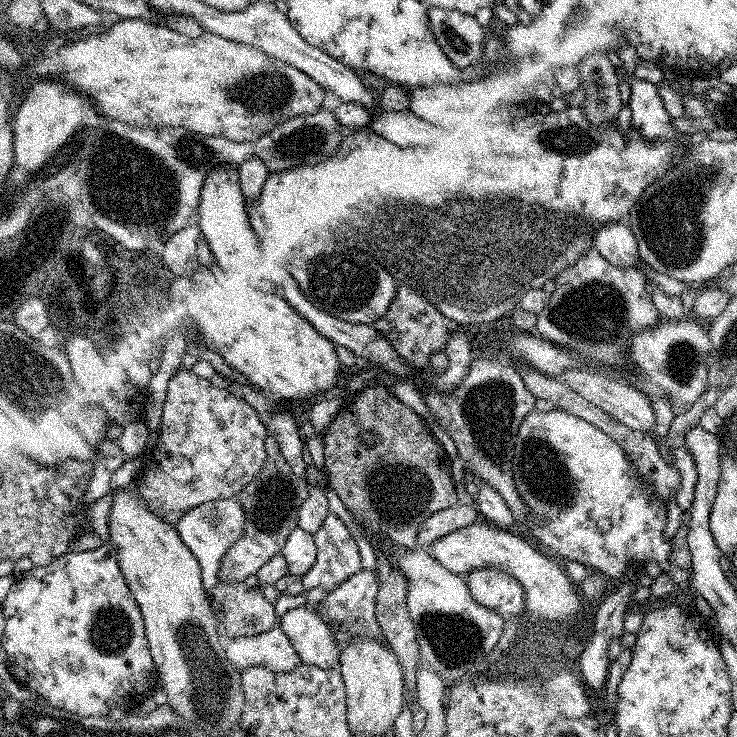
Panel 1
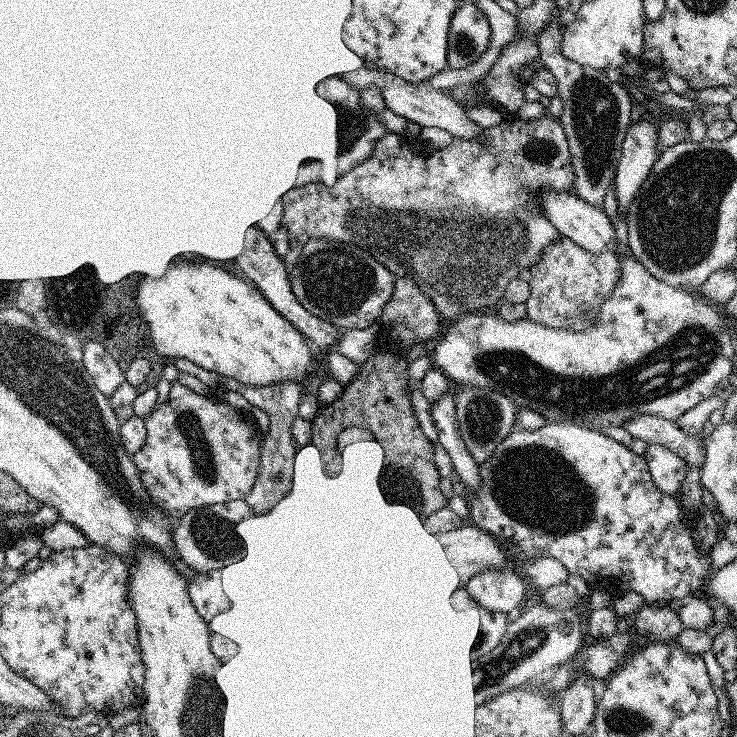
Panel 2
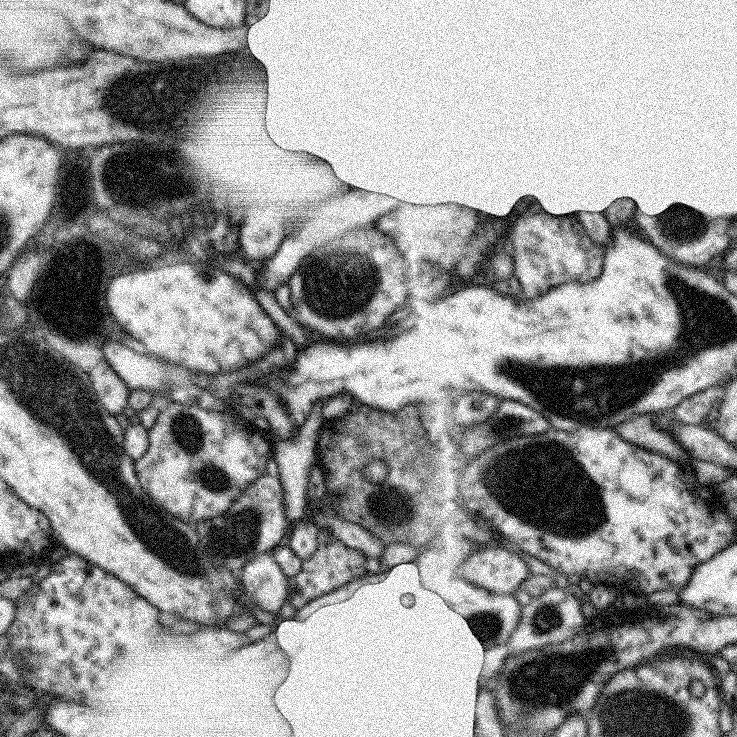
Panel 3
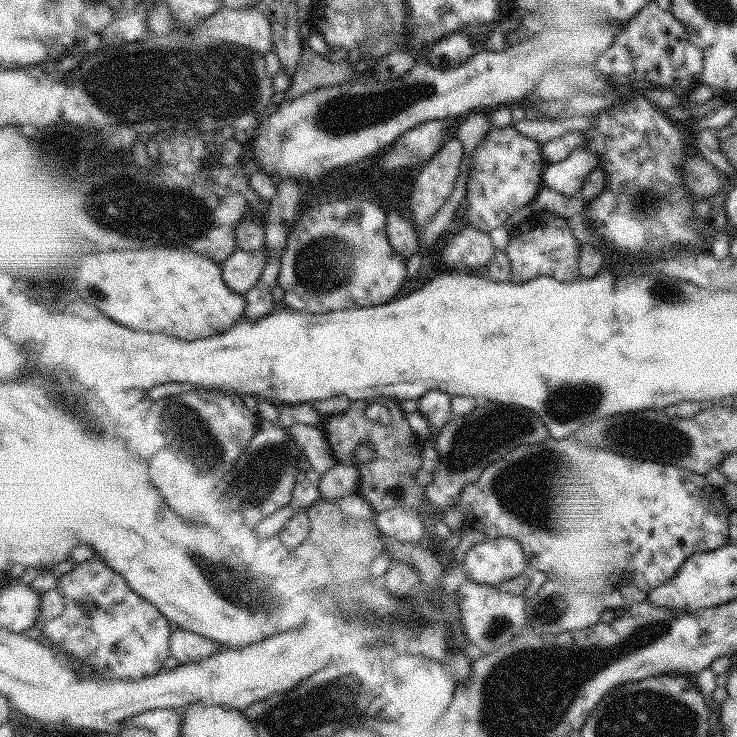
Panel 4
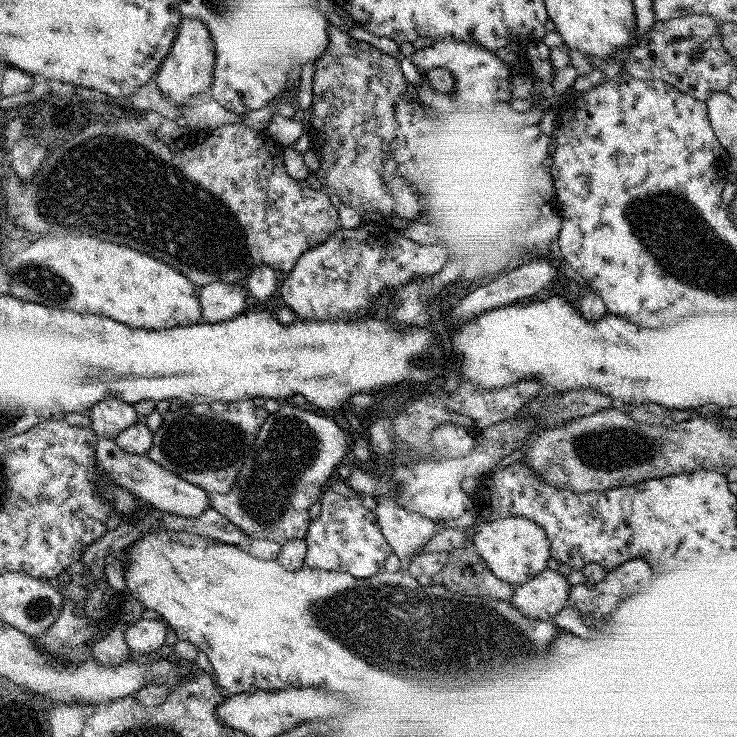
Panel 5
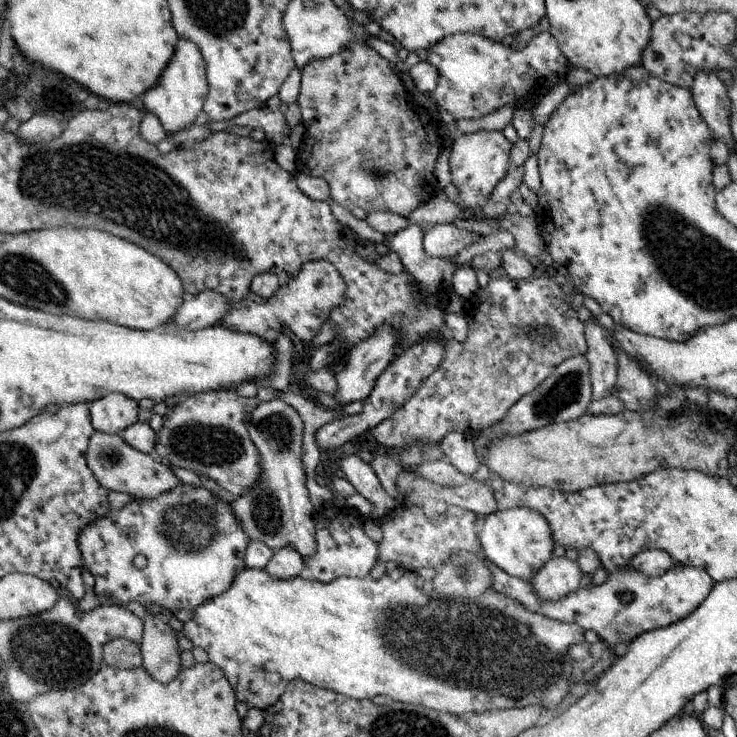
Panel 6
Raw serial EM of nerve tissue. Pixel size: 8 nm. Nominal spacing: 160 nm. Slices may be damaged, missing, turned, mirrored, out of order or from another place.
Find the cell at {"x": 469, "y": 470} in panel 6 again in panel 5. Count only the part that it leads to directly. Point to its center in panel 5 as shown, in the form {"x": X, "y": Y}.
{"x": 450, "y": 441}

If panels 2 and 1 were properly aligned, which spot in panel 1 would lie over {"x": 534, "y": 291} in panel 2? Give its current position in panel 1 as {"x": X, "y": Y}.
{"x": 543, "y": 285}

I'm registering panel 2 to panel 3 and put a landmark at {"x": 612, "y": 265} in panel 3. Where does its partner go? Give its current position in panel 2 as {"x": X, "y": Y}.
{"x": 613, "y": 274}

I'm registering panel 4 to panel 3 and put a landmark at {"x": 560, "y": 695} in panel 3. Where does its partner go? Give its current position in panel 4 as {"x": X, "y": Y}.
{"x": 553, "y": 696}

